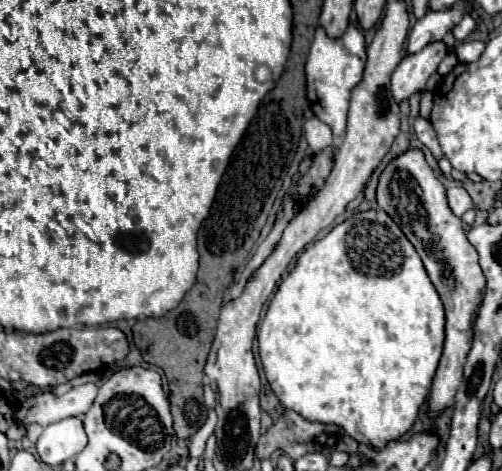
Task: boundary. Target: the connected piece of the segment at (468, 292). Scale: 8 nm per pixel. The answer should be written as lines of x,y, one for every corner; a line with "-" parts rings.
408,150
402,156
394,158
380,174
376,194
378,206
400,226
406,238
414,244
446,310
444,354
440,358
428,398
428,416
438,418
446,408
454,406
456,392
464,380
462,366
472,346
474,322
478,316
486,280
478,264
478,254
464,236
462,220
456,218
452,210
448,210
446,188
434,176
420,150

